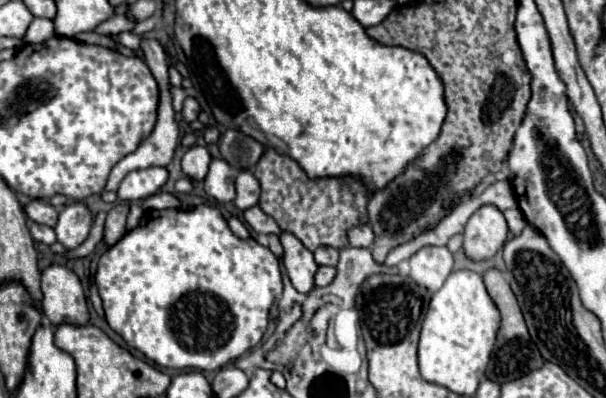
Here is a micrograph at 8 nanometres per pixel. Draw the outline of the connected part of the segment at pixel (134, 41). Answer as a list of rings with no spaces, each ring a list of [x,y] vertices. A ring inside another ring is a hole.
[[[118,33],[118,35],[112,35],[112,39],[132,51],[140,51],[140,37],[134,33]]]

